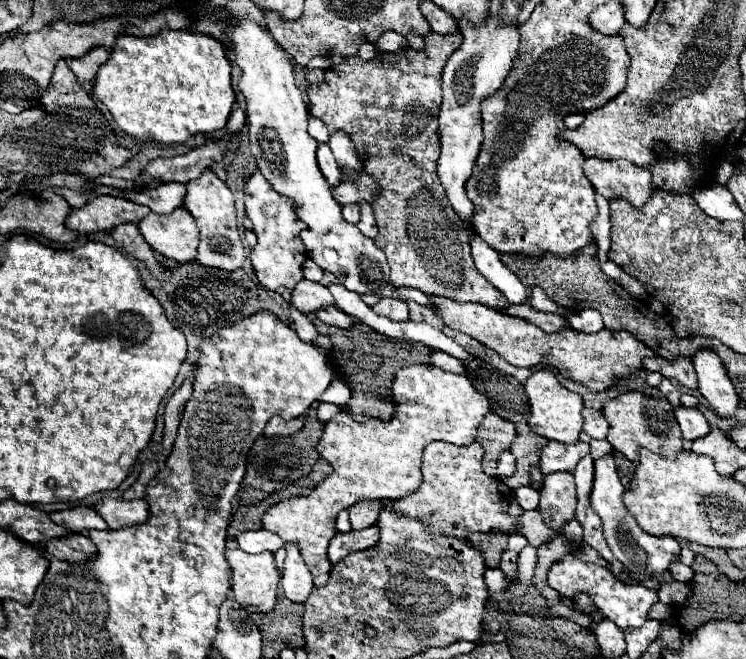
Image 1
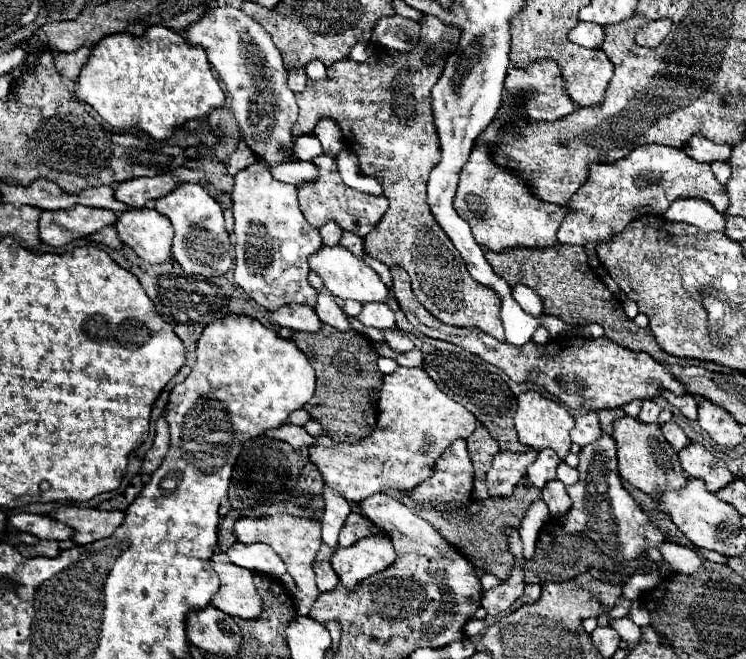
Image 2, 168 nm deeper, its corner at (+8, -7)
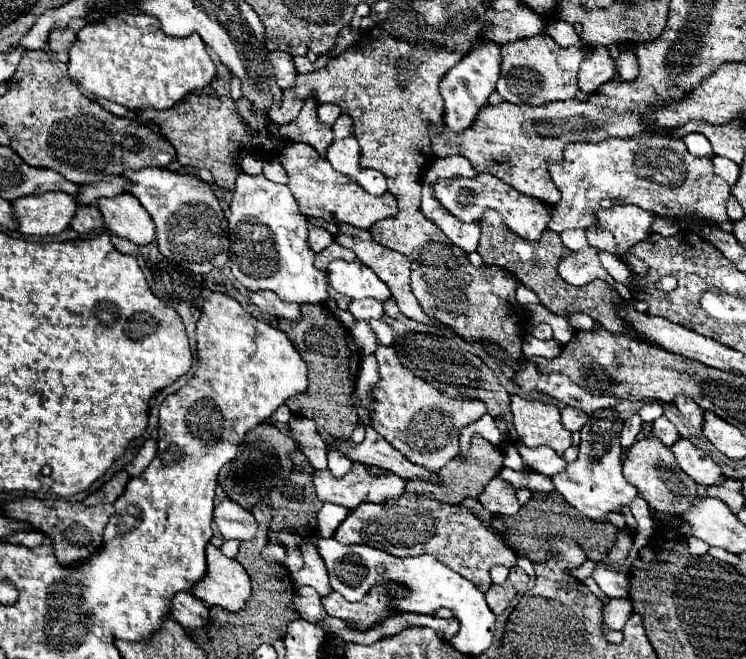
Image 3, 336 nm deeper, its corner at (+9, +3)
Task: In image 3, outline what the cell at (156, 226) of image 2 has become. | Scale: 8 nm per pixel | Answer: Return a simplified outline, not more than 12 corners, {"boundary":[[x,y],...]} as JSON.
{"boundary":[[130,193],[98,199],[106,229],[136,245],[156,225]]}

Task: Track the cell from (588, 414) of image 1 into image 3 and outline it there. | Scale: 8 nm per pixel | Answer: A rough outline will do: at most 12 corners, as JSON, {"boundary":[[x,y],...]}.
{"boundary":[[572,407],[562,409],[562,425],[568,431],[580,431],[588,413]]}

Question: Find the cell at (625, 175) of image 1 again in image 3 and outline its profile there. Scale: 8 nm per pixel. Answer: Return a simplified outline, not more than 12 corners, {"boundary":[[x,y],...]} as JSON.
{"boundary":[[682,139],[572,143],[548,229],[600,201],[724,223],[730,185]]}

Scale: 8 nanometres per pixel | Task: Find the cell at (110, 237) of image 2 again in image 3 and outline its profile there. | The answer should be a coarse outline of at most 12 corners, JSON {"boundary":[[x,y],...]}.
{"boundary":[[82,205],[72,219],[78,233],[102,231],[104,221],[98,207]]}

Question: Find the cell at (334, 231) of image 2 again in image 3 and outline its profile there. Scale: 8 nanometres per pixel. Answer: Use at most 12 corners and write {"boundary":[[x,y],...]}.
{"boundary":[[318,225],[310,227],[308,243],[314,253],[334,241],[334,235]]}

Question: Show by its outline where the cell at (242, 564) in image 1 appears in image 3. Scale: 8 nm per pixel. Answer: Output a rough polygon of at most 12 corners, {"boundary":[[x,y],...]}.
{"boundary":[[214,545],[192,593],[240,611],[252,595],[246,569]]}

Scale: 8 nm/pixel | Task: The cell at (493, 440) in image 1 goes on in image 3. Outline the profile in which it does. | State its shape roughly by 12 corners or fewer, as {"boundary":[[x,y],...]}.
{"boundary":[[474,435],[468,457],[440,481],[408,481],[406,493],[460,503],[502,469],[500,447]]}

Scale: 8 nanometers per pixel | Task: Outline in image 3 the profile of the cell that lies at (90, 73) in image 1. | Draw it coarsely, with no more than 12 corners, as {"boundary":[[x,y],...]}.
{"boundary":[[72,29],[50,33],[48,45],[54,61],[70,59],[70,45],[76,41]]}

